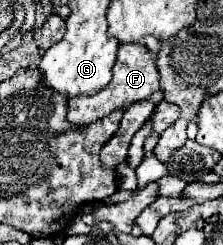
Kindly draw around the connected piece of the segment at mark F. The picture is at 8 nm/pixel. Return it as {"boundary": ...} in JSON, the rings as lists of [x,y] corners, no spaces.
{"boundary":[[[121,44],[117,52],[117,62],[113,66],[113,80],[109,82],[109,86],[97,92],[95,96],[71,98],[67,120],[75,126],[87,126],[87,124],[93,124],[95,120],[109,116],[115,110],[125,110],[135,102],[149,100],[155,96],[155,92],[159,92],[159,76],[157,76],[155,58],[151,56],[151,52],[143,44]]]}

